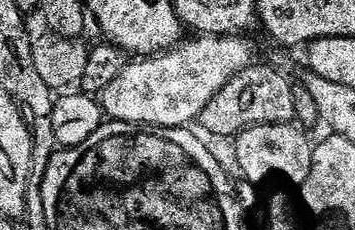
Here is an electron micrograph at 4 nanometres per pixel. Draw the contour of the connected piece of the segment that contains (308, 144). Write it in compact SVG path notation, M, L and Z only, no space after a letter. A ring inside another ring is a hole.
M296 124L288 125L252 125L237 134L237 165L245 172L244 180L258 187L300 187L307 183L313 166L314 142L304 128Z

